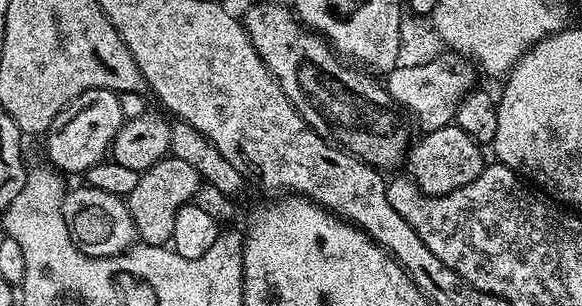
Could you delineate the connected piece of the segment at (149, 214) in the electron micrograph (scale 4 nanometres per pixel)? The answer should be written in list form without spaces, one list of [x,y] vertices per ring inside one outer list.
[[[167,154],[148,171],[141,173],[136,182],[136,190],[132,190],[128,198],[137,239],[157,248],[169,245],[176,214],[195,199],[199,187],[200,177],[196,169],[184,162],[184,158],[173,154]]]

